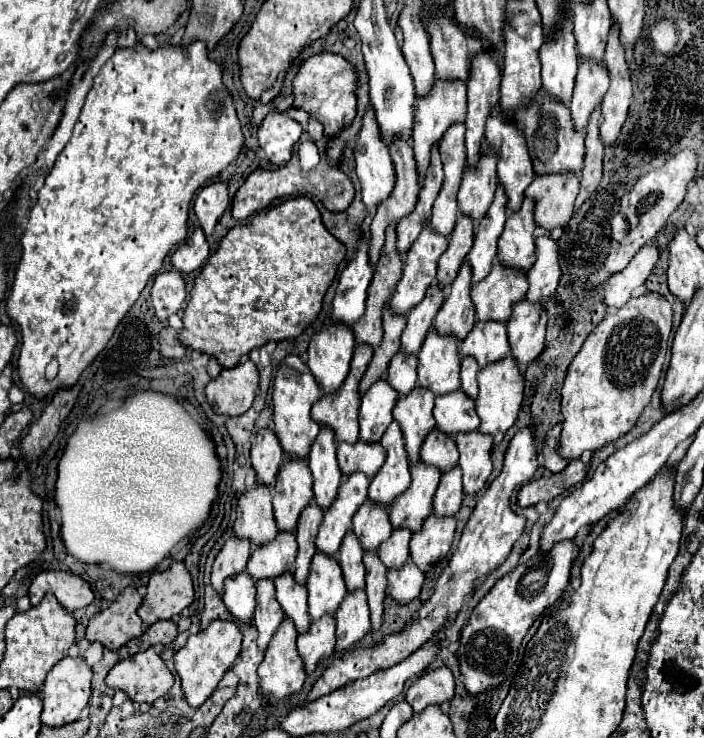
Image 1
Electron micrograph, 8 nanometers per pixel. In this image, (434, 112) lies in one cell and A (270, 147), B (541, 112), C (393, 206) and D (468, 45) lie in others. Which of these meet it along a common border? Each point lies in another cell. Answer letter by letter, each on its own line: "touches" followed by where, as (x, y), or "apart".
A: apart
B: apart
C: touches (415, 162)
D: touches (451, 80)

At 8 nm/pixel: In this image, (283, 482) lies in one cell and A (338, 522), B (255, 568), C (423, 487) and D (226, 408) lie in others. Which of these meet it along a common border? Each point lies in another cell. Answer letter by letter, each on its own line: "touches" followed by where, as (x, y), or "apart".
A: apart
B: touches (286, 532)
C: apart
D: apart

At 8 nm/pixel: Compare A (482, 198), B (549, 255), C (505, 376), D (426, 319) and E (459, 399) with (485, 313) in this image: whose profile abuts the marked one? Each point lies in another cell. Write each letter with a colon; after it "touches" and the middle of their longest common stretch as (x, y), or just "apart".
A: apart
B: touches (528, 286)
C: apart
D: apart
E: apart

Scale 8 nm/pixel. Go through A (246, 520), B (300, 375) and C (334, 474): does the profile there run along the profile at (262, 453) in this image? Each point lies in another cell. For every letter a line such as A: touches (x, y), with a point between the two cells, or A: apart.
A: touches (264, 485)
B: touches (279, 443)
C: apart

